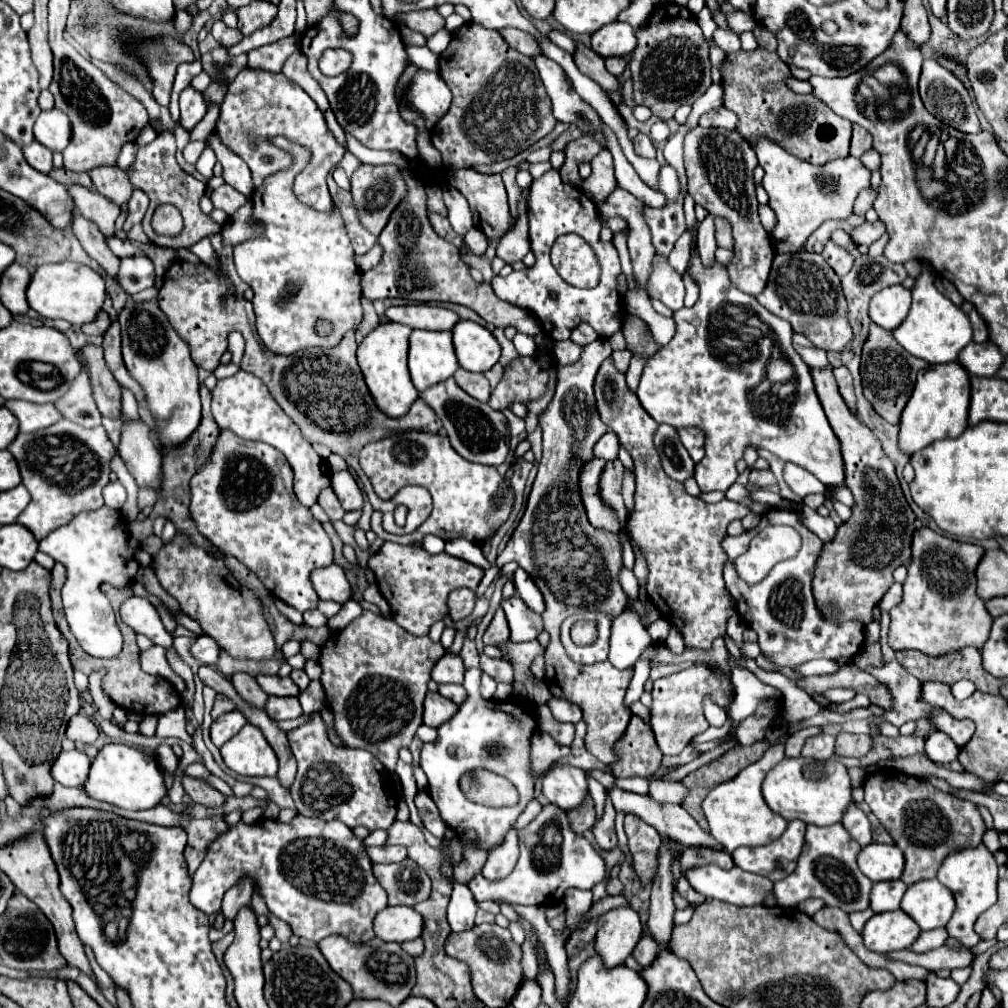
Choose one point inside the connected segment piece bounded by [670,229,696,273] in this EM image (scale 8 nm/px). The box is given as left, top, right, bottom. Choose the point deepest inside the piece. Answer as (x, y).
(680, 254)

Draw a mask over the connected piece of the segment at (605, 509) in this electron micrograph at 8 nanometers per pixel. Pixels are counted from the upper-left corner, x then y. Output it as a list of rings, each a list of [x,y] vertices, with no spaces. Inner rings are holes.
[[[594,457],[592,461],[586,463],[586,469],[582,469],[582,501],[586,505],[588,519],[596,529],[618,533],[620,521],[616,517],[616,511],[610,505],[606,505],[600,497],[598,483],[600,483],[604,465],[606,465],[606,461]]]

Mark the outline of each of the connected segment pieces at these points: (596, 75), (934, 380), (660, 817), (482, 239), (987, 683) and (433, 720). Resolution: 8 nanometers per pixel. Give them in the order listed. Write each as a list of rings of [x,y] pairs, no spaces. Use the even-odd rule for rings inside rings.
[[[576,41],[576,51],[574,51],[574,63],[576,67],[588,75],[590,79],[594,79],[604,91],[614,93],[618,91],[618,81],[614,75],[608,73],[608,69],[604,67],[604,59],[594,53],[590,47],[586,47],[582,41]]]
[[[958,361],[930,365],[922,373],[918,373],[916,389],[906,409],[902,411],[902,419],[900,419],[902,451],[912,455],[936,439],[962,435],[964,429],[968,427],[966,423],[968,403],[970,403],[970,375],[962,365],[958,365]]]
[[[610,787],[608,789],[608,797],[614,805],[616,811],[622,811],[622,813],[634,813],[638,815],[642,821],[650,823],[660,835],[664,837],[670,837],[672,841],[678,841],[682,843],[684,847],[706,847],[706,849],[716,849],[716,851],[724,851],[722,845],[718,845],[718,841],[700,829],[700,825],[696,825],[696,821],[686,813],[686,809],[682,809],[680,805],[660,805],[658,801],[654,801],[652,797],[648,795],[638,795],[638,793],[630,793],[630,791],[624,791],[620,787]]]
[[[473,227],[464,236],[464,241],[466,241],[466,245],[470,247],[470,251],[476,253],[476,255],[482,255],[482,253],[486,251],[486,247],[488,247],[487,237],[480,229],[477,229],[477,227]]]
[[[964,647],[960,651],[954,651],[954,653],[946,653],[946,655],[940,655],[940,657],[930,657],[926,653],[920,653],[920,651],[896,651],[896,657],[898,661],[902,663],[902,667],[912,673],[916,679],[920,681],[942,681],[942,683],[956,683],[960,679],[970,679],[976,683],[978,691],[984,691],[984,693],[998,693],[1000,685],[1004,683],[1004,679],[998,679],[998,677],[992,677],[990,673],[984,671],[982,667],[982,657],[980,657],[980,651],[976,647]]]
[[[428,691],[426,699],[424,699],[422,721],[428,727],[438,727],[438,725],[442,725],[442,721],[448,721],[448,717],[452,717],[456,711],[458,711],[458,707],[452,701],[446,701],[440,693]]]

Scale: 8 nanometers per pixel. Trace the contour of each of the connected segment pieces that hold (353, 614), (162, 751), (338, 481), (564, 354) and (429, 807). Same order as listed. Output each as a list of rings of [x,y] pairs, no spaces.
[[[348,601],[348,603],[342,605],[340,613],[328,621],[328,627],[330,627],[332,631],[340,631],[340,629],[344,629],[352,619],[356,619],[362,611],[364,611],[364,609],[360,607],[358,601]]]
[[[160,743],[158,761],[160,761],[160,765],[164,767],[166,773],[174,773],[176,767],[178,767],[178,757],[174,755],[174,751],[172,751],[172,747],[168,743]]]
[[[348,471],[332,473],[332,489],[334,489],[336,497],[340,499],[340,505],[342,505],[344,511],[358,511],[358,509],[362,509],[364,495],[362,495],[360,487],[356,485],[354,477]]]
[[[570,339],[566,341],[552,341],[552,353],[556,357],[556,365],[564,367],[564,365],[572,365],[580,359],[582,355],[582,347],[572,343]]]
[[[424,791],[418,793],[418,795],[416,795],[416,807],[418,807],[418,811],[420,811],[420,817],[422,817],[424,827],[426,827],[434,837],[442,839],[442,837],[444,837],[444,829],[446,829],[446,823],[442,821],[440,811],[438,811],[438,807],[434,805],[432,797],[430,797],[428,793],[424,793]]]

